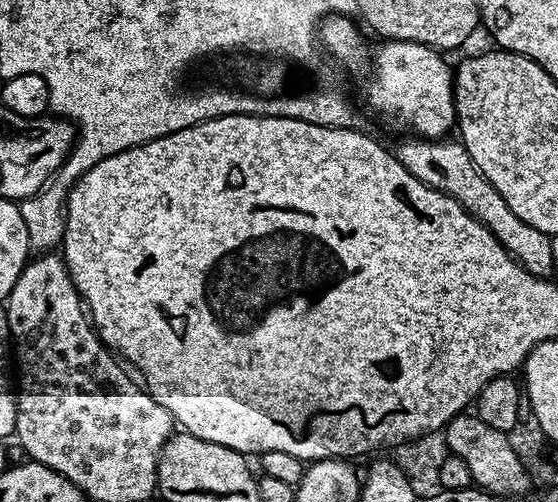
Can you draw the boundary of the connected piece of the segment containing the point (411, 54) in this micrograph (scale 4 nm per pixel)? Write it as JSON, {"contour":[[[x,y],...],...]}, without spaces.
{"contour":[[[411,41],[381,42],[382,46],[374,53],[374,70],[366,81],[366,101],[374,113],[379,113],[390,125],[398,129],[411,129],[411,134],[427,139],[442,139],[455,128],[454,115],[454,74],[452,65],[445,61],[443,54],[427,45]]]}

